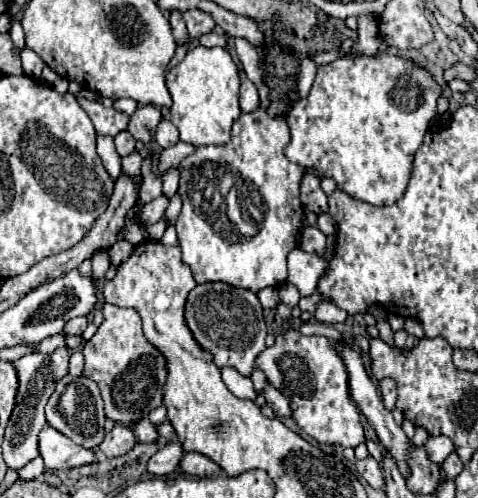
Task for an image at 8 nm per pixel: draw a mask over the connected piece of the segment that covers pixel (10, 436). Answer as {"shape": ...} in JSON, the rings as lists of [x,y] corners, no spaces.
{"shape":[[[58,348],[54,354],[26,354],[20,360],[14,362],[16,374],[18,374],[18,392],[16,392],[16,406],[12,410],[12,416],[6,426],[4,442],[2,442],[2,454],[4,462],[12,470],[20,470],[26,462],[38,456],[38,434],[40,428],[46,424],[44,406],[48,404],[48,398],[54,394],[56,382],[68,374],[68,348]]]}

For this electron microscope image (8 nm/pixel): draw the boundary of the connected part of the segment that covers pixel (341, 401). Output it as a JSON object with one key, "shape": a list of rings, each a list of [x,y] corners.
{"shape":[[[296,330],[278,334],[276,344],[256,358],[256,366],[266,374],[268,384],[288,398],[292,418],[308,436],[324,444],[352,448],[364,442],[360,410],[350,398],[346,364],[326,336],[304,336]]]}

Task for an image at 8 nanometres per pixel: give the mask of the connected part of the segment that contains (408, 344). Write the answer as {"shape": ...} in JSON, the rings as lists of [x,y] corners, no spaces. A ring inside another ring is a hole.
{"shape":[[[398,330],[398,332],[394,332],[394,342],[396,342],[396,346],[400,346],[400,348],[412,348],[414,344],[418,344],[418,338],[406,334],[404,330]]]}

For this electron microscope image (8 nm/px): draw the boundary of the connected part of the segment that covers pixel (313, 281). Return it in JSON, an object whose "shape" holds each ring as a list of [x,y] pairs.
{"shape":[[[334,244],[328,246],[322,256],[304,252],[302,248],[294,248],[288,254],[288,282],[292,282],[298,288],[300,296],[312,296],[316,292],[318,280],[328,268],[332,254],[334,254]]]}

